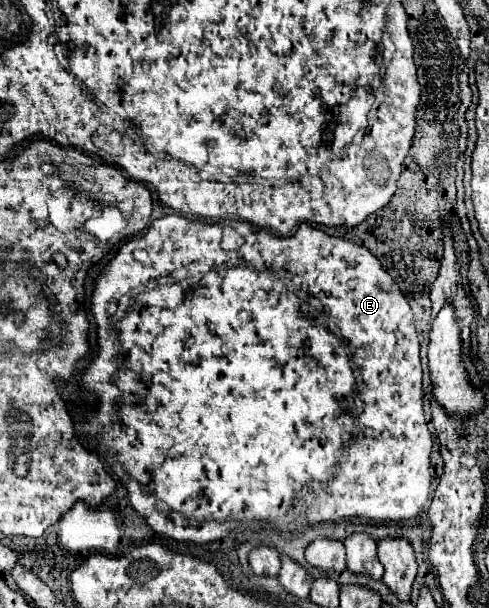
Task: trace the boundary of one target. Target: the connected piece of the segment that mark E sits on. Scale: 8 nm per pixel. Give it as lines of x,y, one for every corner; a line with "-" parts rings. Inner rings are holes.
172,214
172,216
164,216
164,218
158,218
158,220
154,220
154,222
152,222
152,226
150,226
150,228
148,228
148,232
146,232
146,234
144,234
144,236
142,236
142,238
134,238
134,240
130,240
130,242
126,242
126,244
124,244
124,246
122,246
122,248
120,248
120,250
118,250
118,254
116,254
116,258
114,258
114,260
112,260
112,262
108,262
108,266
106,266
106,268
104,268
104,270
102,270
102,274
100,274
100,278
98,278
98,280
96,280
96,284
94,284
94,294
92,294
92,310
94,310
94,316
96,316
96,320
98,320
98,336
100,336
100,340
98,340
98,344
100,344
100,350
98,350
98,356
96,356
96,358
94,358
94,360
92,360
92,364
90,364
90,366
88,366
88,368
86,368
86,372
84,372
84,376
82,376
82,386
84,386
84,388
86,388
86,392
84,392
84,394
82,394
82,398
84,398
84,400
86,400
86,398
88,398
88,394
90,394
90,396
94,396
94,398
96,398
96,400
98,400
98,408
96,408
96,410
94,410
94,412
82,412
82,416
84,416
84,422
82,422
82,432
84,432
84,434
86,434
86,436
88,436
88,434
90,434
90,436
92,436
92,438
96,438
96,436
98,436
98,434
100,434
100,432
102,432
102,430
104,430
104,428
106,428
106,430
104,430
104,434
102,434
102,440
104,440
104,442
106,442
106,446
108,446
108,452
112,452
112,454
116,454
116,456
118,456
118,462
120,462
120,464
122,464
122,466
124,466
124,468
126,468
126,472
128,472
128,474
130,474
130,476
132,476
132,478
136,478
136,480
138,480
138,482
139,482
139,484
136,484
136,482
132,482
132,484
130,484
130,480
132,480
132,478
128,478
128,476
122,476
122,470
118,470
118,474
120,474
120,480
122,480
122,482
126,482
126,486
130,486
130,488
127,488
127,490
128,490
128,494
130,494
130,495
128,495
128,498
129,498
129,503
130,503
130,505
131,505
131,506
132,506
132,508
134,508
134,510
136,510
136,511
137,511
137,512
138,512
138,513
139,513
139,514
140,514
140,515
142,515
142,516
144,516
144,517
145,517
145,518
147,518
147,519
146,519
146,521
147,521
147,523
148,523
148,525
149,525
149,526
150,526
150,527
151,527
151,528
152,528
152,529
153,529
153,531
154,531
154,532
155,532
155,533
157,533
157,534
163,534
163,535
166,535
166,536
172,536
172,538
176,538
176,540
192,540
192,542
198,542
198,544
204,544
204,542
210,542
210,540
218,540
218,538
222,538
222,536
226,536
226,534
228,534
228,532
230,532
230,531
231,531
231,530
233,530
233,529
234,529
234,528
235,528
235,527
236,527
236,522
235,522
235,521
233,521
233,520
230,520
230,519
226,519
226,518
234,518
234,520
244,520
244,518
256,518
256,520
268,520
268,522
270,522
270,529
271,529
271,530
278,530
278,531
284,531
284,532
294,532
294,531
290,531
290,530
295,530
295,529
299,529
299,525
297,525
297,523
298,523
298,522
297,522
297,520
302,520
302,524
304,524
304,526
305,526
305,525
306,525
306,524
318,524
318,523
322,523
322,522
332,522
332,521
340,521
340,518
342,518
342,520
348,520
348,518
352,518
352,516
362,516
362,518
366,518
366,520
370,520
370,522
376,522
376,524
378,524
378,522
388,522
388,520
394,520
394,522
398,522
398,520
408,520
408,518
412,518
412,516
416,516
416,514
418,514
418,512
420,512
420,510
422,510
422,506
424,506
424,504
426,504
426,500
428,500
428,494
430,494
430,470
428,470
428,466
430,466
430,450
432,450
432,444
434,444
434,442
432,442
432,434
430,434
430,430
428,430
428,424
426,424
426,420
424,420
424,408
422,408
422,406
424,406
424,400
422,400
422,398
424,398
424,394
422,394
422,376
423,376
423,368
422,368
422,365
421,365
421,358
420,358
420,341
419,341
419,339
418,339
418,336
416,336
416,328
414,328
414,322
412,322
412,310
410,310
410,306
408,306
408,300
406,300
406,298
404,298
404,294
402,294
402,292
400,292
400,288
398,288
398,284
396,284
396,282
394,282
394,278
392,278
392,276
390,276
390,274
388,274
388,272
386,272
386,270
384,270
384,268
382,268
382,264
380,264
380,262
378,262
378,258
376,258
376,256
374,256
374,254
372,254
372,252
370,252
370,250
366,250
366,248
364,248
364,246
358,246
358,244
354,244
354,242
348,242
348,240
342,240
342,238
334,238
334,236
328,236
328,234
324,234
324,232
322,232
322,230
318,230
318,228
312,228
312,226
308,226
308,224
300,224
300,226
298,226
298,230
296,230
296,234
292,234
292,236
274,236
274,234
270,234
270,232
266,232
266,230
263,230
263,229
256,229
256,232
252,232
252,231
253,231
253,227
252,227
252,226
251,226
251,225
250,225
250,224
248,224
248,223
245,223
245,222
239,222
239,221
237,221
237,220
224,220
224,221
223,221
223,222
221,222
221,223
218,223
218,224
214,224
214,226
210,226
210,224
200,224
200,222
196,222
196,220
188,220
188,218
184,218
184,216
178,216
178,214
-
225,226
231,226
231,227
233,227
233,228
235,228
235,229
237,229
237,231
240,231
240,233
242,233
242,235
244,235
244,236
246,236
246,235
247,235
247,234
248,234
248,233
249,233
249,232
250,232
250,236
252,236
252,248
256,248
256,250
258,250
258,254
260,254
260,256
262,256
262,260
264,260
264,264
268,264
268,268
270,268
270,271
271,271
271,272
272,272
272,273
273,273
273,274
270,274
270,272
266,272
266,274
258,274
258,272
256,272
256,270
254,270
254,268
252,268
252,266
236,266
236,268
230,268
230,270
222,270
222,272
208,272
208,274
196,274
196,276
188,276
188,278
186,278
186,280
182,280
182,282
176,282
176,284
172,284
172,286
156,286
156,288
152,288
152,290
146,290
146,292
144,292
144,294
142,294
142,296
140,296
140,298
138,298
138,300
136,300
136,304
134,304
134,306
132,306
132,308
130,308
130,310
128,310
128,316
126,316
126,318
124,318
124,320
120,320
120,322
118,322
118,324
116,324
116,330
118,330
118,326
130,326
130,328
128,328
128,330
124,330
124,328
120,328
120,330
118,330
118,334
120,334
120,346
122,346
122,370
120,370
120,372
118,372
118,376
116,376
116,384
118,384
118,386
120,386
120,390
122,390
122,396
120,396
120,392
118,392
118,386
116,386
116,384
114,384
114,380
112,380
112,378
114,378
114,374
116,374
116,370
118,370
118,368
120,368
120,364
118,364
118,358
120,358
120,352
118,352
118,342
116,342
116,340
118,340
118,336
116,336
116,334
112,334
112,332
110,332
110,318
112,318
112,316
114,316
114,314
116,314
116,308
118,308
118,300
120,300
120,296
124,296
124,294
128,294
128,292
130,292
130,290
132,290
132,288
136,288
136,286
140,286
140,284
144,284
144,282
148,282
148,280
152,280
152,278
162,278
162,276
168,276
168,274
172,274
172,272
174,272
174,270
176,270
176,268
178,268
178,266
184,266
184,264
192,264
192,262
206,262
206,244
212,244
212,240
214,240
214,242
216,242
216,240
220,240
220,238
222,238
222,235
223,235
223,228
224,228
224,227
225,227
-
276,277
277,277
277,278
278,278
278,279
284,279
284,278
290,278
290,280
292,280
292,284
294,284
294,286
300,286
300,288
302,288
302,290
306,290
306,292
310,292
310,294
312,294
312,296
316,296
316,298
320,298
320,302
322,302
322,304
324,304
324,308
326,308
326,310
328,310
328,312
330,312
330,316
331,316
331,327
328,327
328,328
326,328
326,320
322,320
322,318
320,318
320,316
306,316
306,314
304,314
304,312
302,312
302,300
300,300
300,298
298,298
298,296
296,296
296,294
294,294
294,292
290,292
290,290
288,290
288,286
286,286
286,284
284,284
284,280
276,280
-
342,340
343,340
343,341
345,341
345,342
346,342
346,344
347,344
347,347
348,347
348,349
349,349
349,350
350,350
350,351
352,351
352,352
350,352
350,353
352,353
352,354
350,354
350,356
348,356
348,352
346,352
346,348
342,348
-
118,398
120,398
120,414
118,414
118,420
116,420
116,422
112,422
112,420
114,420
114,418
116,418
116,412
118,412
118,408
116,408
116,404
118,404
118,402
116,402
116,400
118,400

